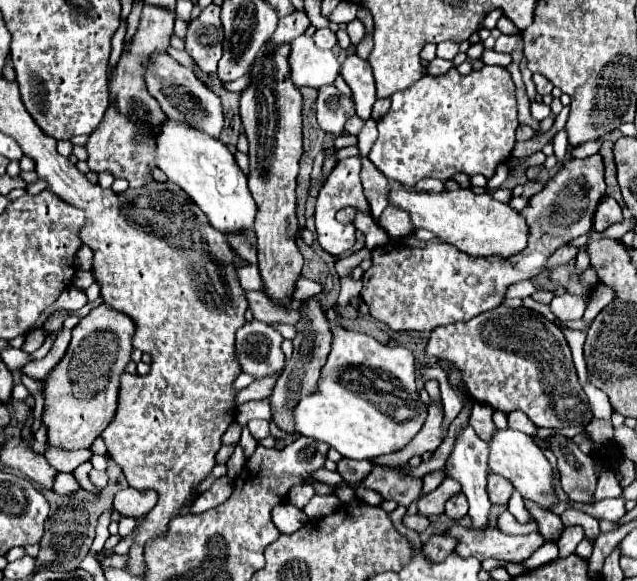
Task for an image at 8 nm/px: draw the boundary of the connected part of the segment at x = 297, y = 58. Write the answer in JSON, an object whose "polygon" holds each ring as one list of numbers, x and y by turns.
{"polygon":[[300,35,292,41,290,51,290,79,294,85,322,87,334,85,340,75,340,63,332,51,322,51,306,35]]}

